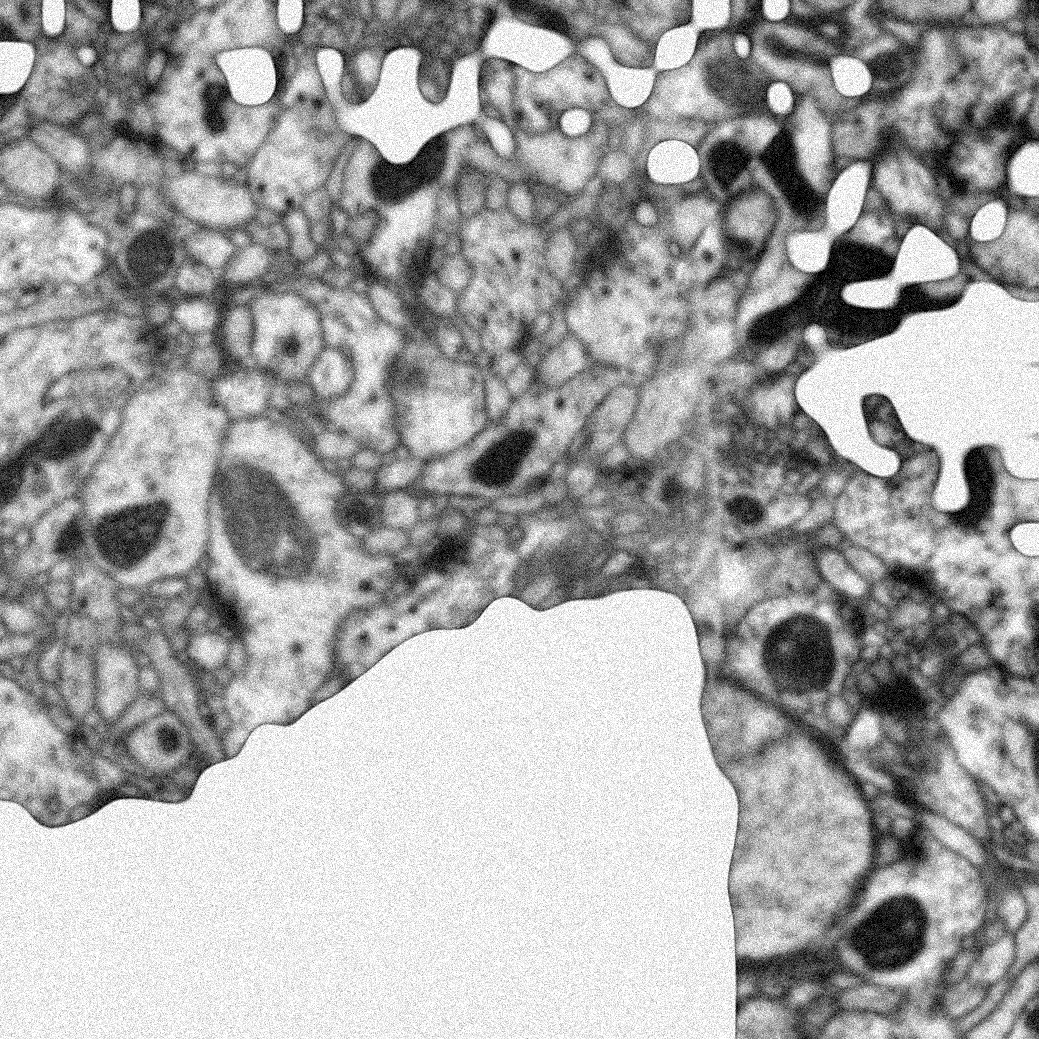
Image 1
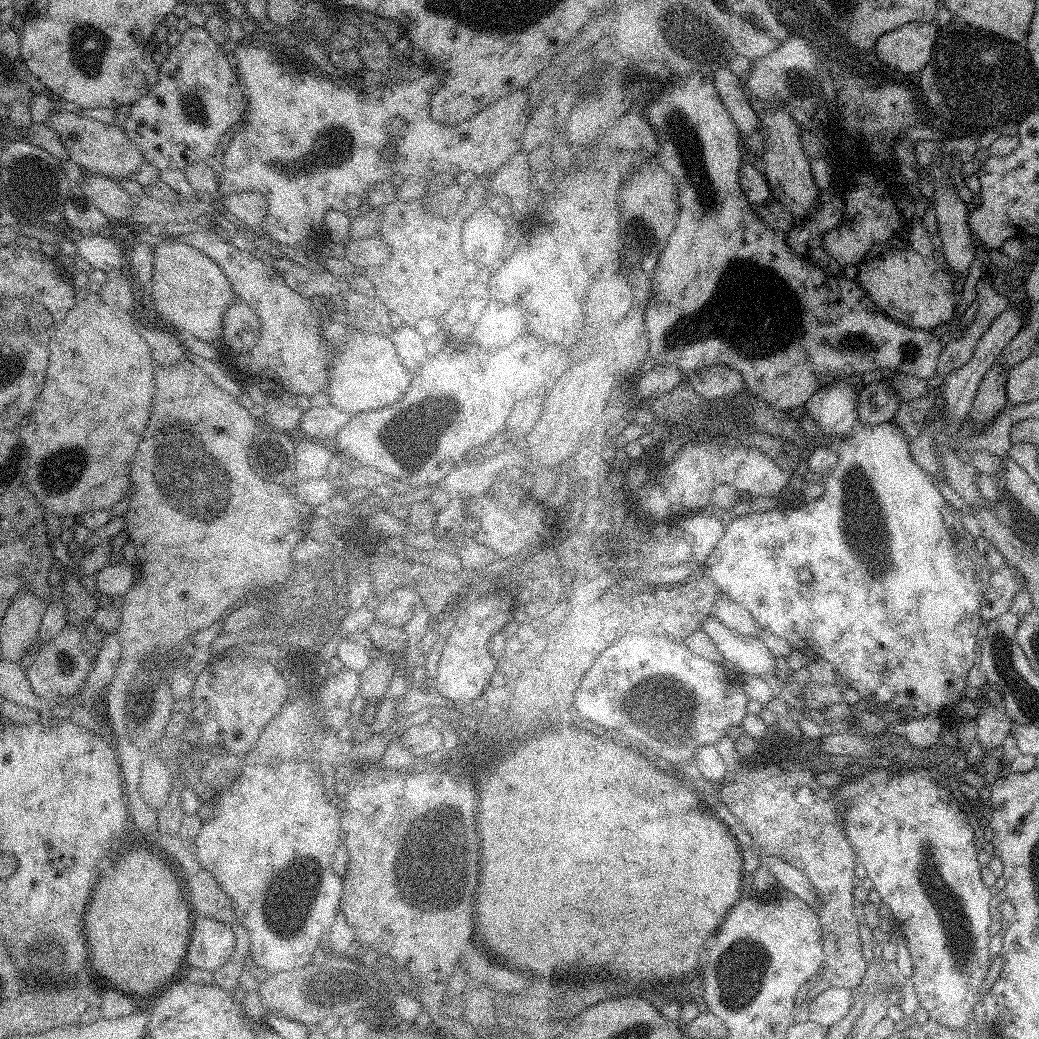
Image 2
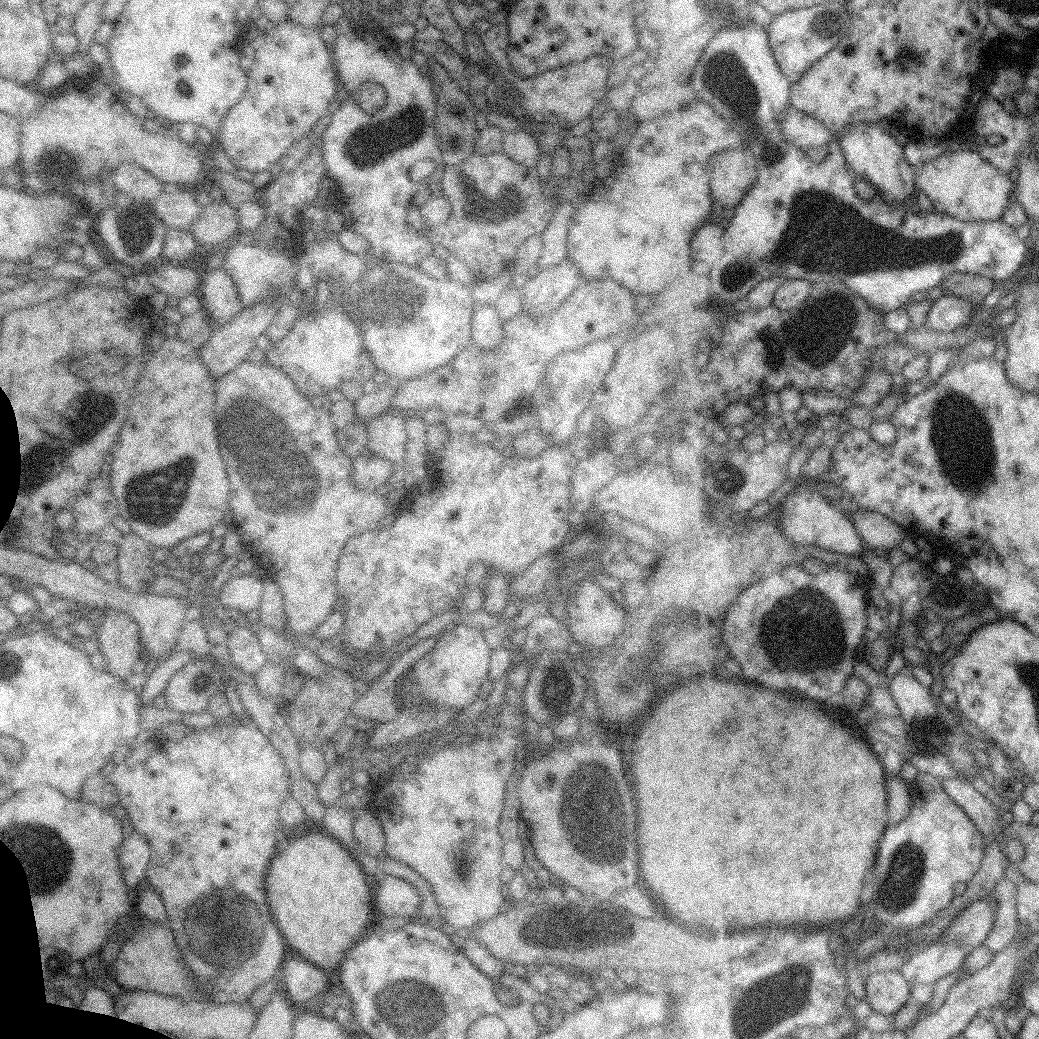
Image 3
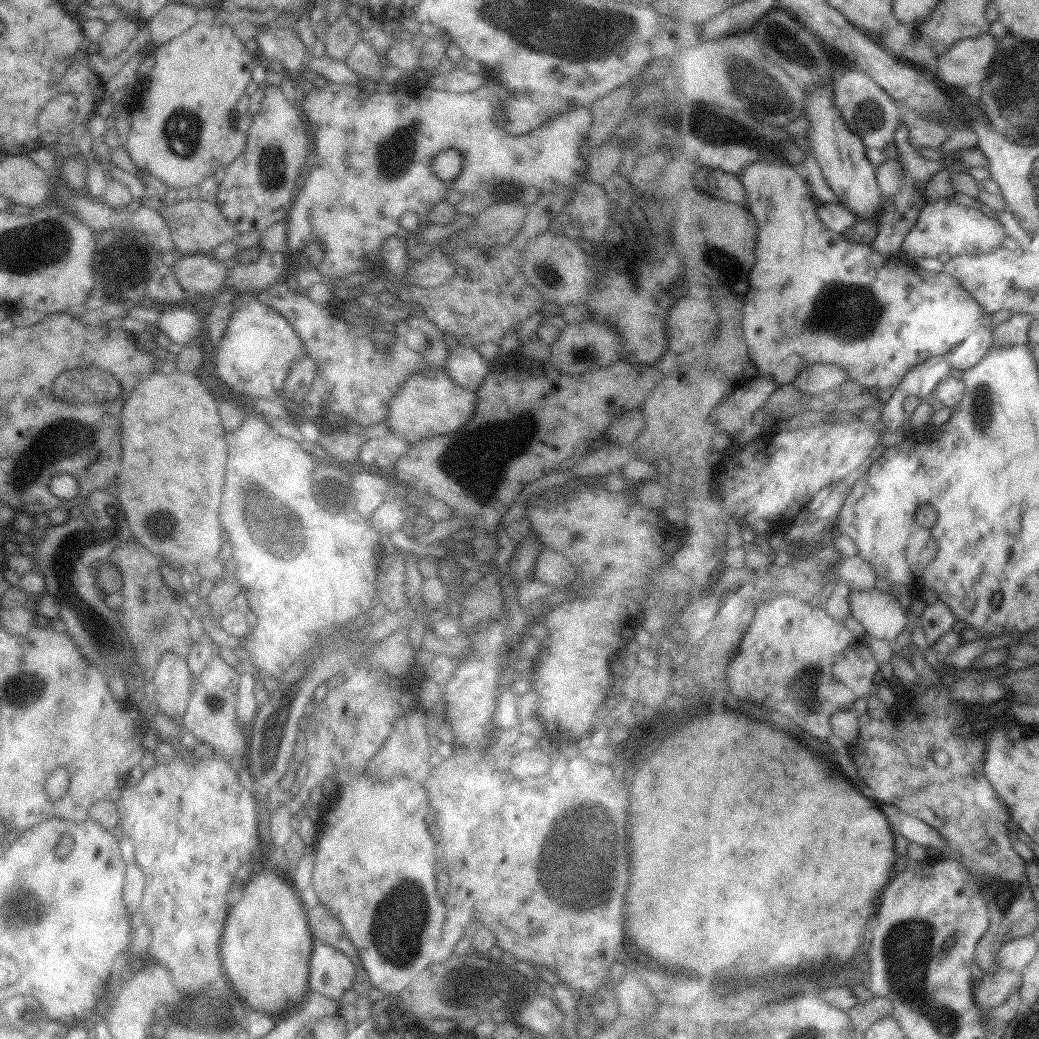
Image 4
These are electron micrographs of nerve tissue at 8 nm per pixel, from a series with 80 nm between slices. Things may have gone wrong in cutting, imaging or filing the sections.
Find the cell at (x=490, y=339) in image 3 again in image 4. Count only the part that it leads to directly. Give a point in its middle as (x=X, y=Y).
(x=465, y=366)

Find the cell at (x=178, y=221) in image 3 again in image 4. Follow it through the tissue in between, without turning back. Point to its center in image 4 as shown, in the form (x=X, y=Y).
(x=199, y=274)

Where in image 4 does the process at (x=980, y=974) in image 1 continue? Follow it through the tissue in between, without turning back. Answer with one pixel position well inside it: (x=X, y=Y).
(x=1015, y=957)

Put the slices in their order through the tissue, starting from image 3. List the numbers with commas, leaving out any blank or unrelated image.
3, 1, 2, 4

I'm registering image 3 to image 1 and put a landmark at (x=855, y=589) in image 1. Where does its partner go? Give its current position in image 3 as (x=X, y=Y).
(x=858, y=554)

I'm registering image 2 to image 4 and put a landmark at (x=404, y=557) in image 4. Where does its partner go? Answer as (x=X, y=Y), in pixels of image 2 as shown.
(x=334, y=532)

